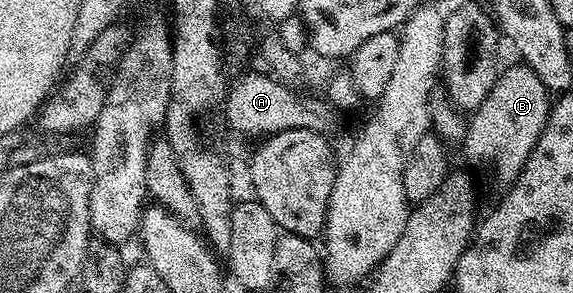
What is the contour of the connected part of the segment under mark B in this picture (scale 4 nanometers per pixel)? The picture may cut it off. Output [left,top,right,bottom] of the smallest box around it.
[462,65,550,184]

